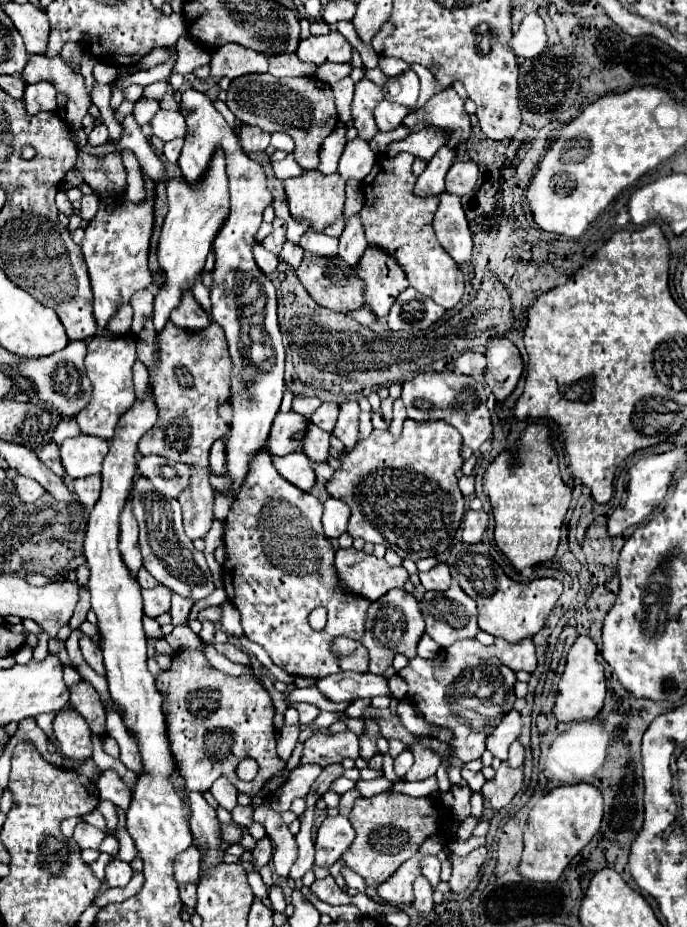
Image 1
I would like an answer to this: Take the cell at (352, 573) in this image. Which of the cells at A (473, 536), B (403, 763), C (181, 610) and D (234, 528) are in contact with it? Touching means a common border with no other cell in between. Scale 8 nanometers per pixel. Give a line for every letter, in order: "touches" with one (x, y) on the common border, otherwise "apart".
A: apart
B: apart
C: apart
D: touches (342, 586)

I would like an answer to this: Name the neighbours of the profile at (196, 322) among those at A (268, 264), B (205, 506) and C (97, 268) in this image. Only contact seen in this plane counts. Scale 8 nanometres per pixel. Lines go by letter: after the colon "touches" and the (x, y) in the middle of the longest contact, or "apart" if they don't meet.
A: apart
B: touches (188, 330)
C: apart

